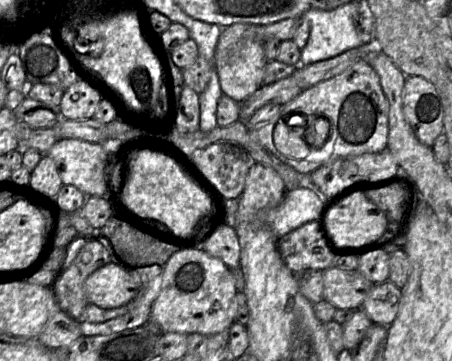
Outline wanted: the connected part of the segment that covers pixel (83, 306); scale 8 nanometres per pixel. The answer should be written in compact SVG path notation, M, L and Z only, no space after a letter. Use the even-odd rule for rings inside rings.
M77 236L67 247L62 268L51 286L59 307L76 321L101 323L122 316L135 307L135 298L114 309L102 309L90 302L84 292L86 278L110 262L108 250L96 238Z

